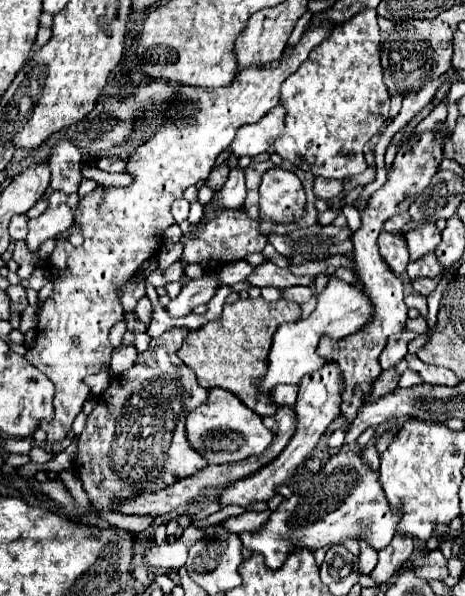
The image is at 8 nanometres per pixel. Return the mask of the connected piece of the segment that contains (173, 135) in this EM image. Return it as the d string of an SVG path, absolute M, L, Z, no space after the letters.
M323 26L323 30L305 32L299 44L287 48L279 60L241 70L231 86L215 90L179 86L179 100L171 104L167 114L171 120L127 160L127 172L133 174L135 180L125 188L99 186L81 198L75 224L81 226L84 242L81 246L71 246L65 238L57 240L49 262L61 278L53 284L53 294L43 302L39 312L37 344L25 354L27 362L55 382L55 416L51 422L43 420L39 424L39 428L47 432L47 446L67 436L75 416L91 396L91 386L85 384L85 376L109 370L113 354L109 330L113 322L123 318L123 306L115 288L129 282L137 268L161 248L161 232L175 224L171 204L181 198L189 186L207 180L215 158L229 148L235 132L243 124L259 122L279 104L281 82L299 68L309 56L309 50L329 36L329 30L331 26Z

